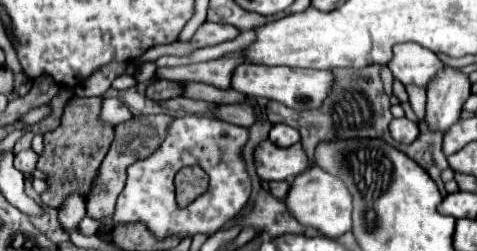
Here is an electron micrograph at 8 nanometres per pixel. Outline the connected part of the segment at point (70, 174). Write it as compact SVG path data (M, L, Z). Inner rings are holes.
M74 97L68 101L64 109L60 127L44 135L44 151L38 161L38 169L46 175L44 181L48 185L48 189L40 195L44 205L60 207L64 197L72 191L84 191L88 195L88 187L114 139L114 127L102 125L98 121L100 107L102 107L100 97L88 97L88 99Z

